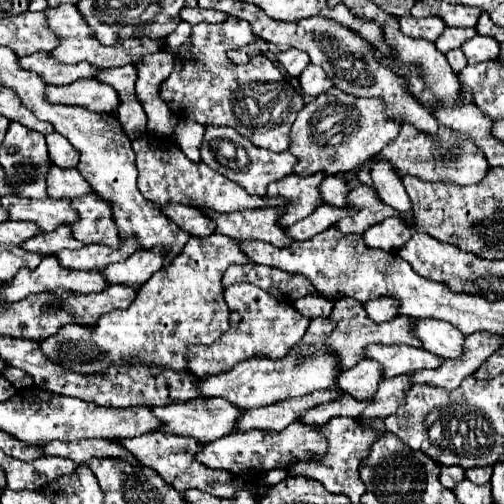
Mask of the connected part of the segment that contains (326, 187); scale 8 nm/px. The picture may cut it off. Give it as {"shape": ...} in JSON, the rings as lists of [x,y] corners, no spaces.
{"shape":[[[327,176],[319,186],[319,194],[321,194],[323,204],[337,206],[337,208],[343,208],[347,204],[345,202],[347,192],[349,192],[349,186],[339,176]]]}

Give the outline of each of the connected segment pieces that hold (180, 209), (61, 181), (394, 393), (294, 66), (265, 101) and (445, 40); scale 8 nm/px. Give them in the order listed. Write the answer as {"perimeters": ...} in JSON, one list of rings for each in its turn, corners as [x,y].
{"perimeters":[[[[165,204],[161,212],[191,236],[213,234],[213,222],[199,208],[185,208],[185,204]]],[[[51,166],[49,176],[47,176],[47,194],[51,198],[77,198],[77,196],[87,196],[91,194],[93,188],[87,184],[87,180],[75,170],[63,170],[57,166]]],[[[395,376],[389,380],[381,380],[375,396],[369,400],[369,406],[357,416],[357,422],[369,422],[373,418],[385,418],[397,410],[397,406],[405,400],[409,390],[409,376]]],[[[289,48],[277,54],[277,62],[287,70],[289,76],[299,76],[309,66],[309,56],[301,50]]],[[[229,16],[223,24],[195,24],[191,32],[189,50],[177,52],[173,72],[161,84],[161,98],[181,118],[191,118],[203,126],[231,126],[259,148],[285,152],[289,148],[289,128],[297,112],[303,108],[303,98],[295,92],[295,88],[283,76],[283,72],[267,56],[253,56],[253,60],[249,60],[247,64],[233,64],[227,56],[229,50],[245,48],[253,44],[255,38],[257,36],[253,34],[249,22],[233,16]]],[[[445,28],[445,32],[437,38],[435,46],[437,46],[437,50],[439,50],[439,52],[447,54],[449,50],[459,48],[465,40],[473,38],[475,34],[477,34],[477,32],[475,32],[475,28]]]]}

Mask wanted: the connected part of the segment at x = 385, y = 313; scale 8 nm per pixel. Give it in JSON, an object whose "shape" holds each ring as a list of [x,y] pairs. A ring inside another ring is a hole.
{"shape":[[[385,296],[381,300],[369,300],[365,304],[367,316],[376,323],[382,323],[391,320],[397,316],[397,300]]]}

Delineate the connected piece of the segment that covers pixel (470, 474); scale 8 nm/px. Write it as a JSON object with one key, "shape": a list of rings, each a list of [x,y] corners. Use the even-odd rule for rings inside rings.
{"shape":[[[481,466],[481,468],[467,468],[465,470],[465,478],[475,482],[475,484],[487,484],[491,480],[491,466]]]}

